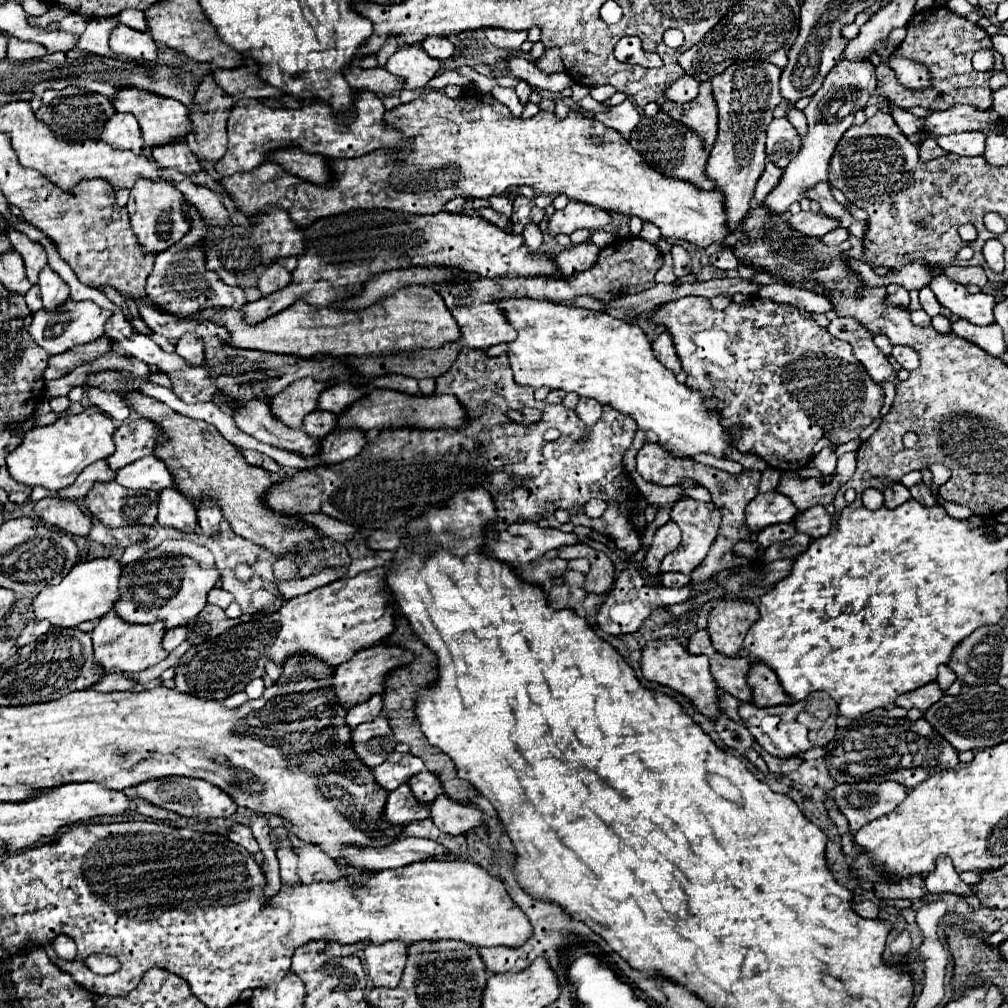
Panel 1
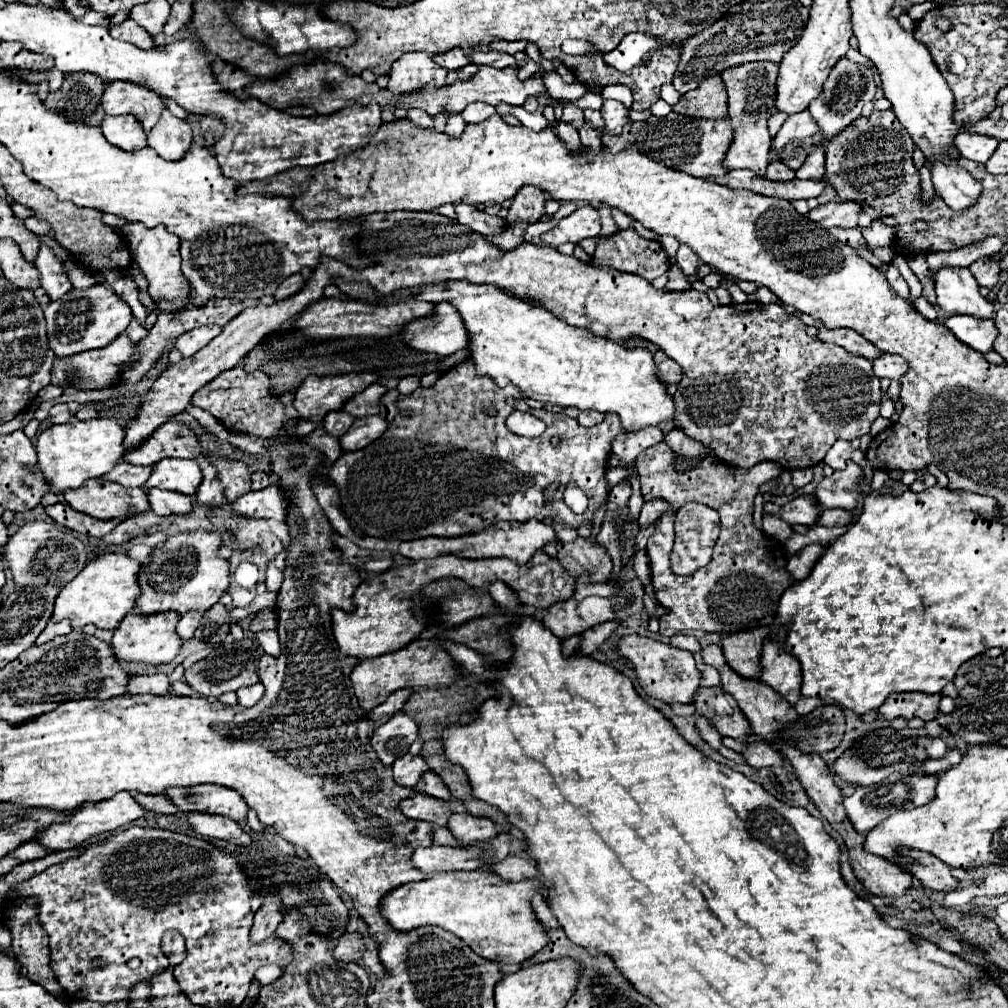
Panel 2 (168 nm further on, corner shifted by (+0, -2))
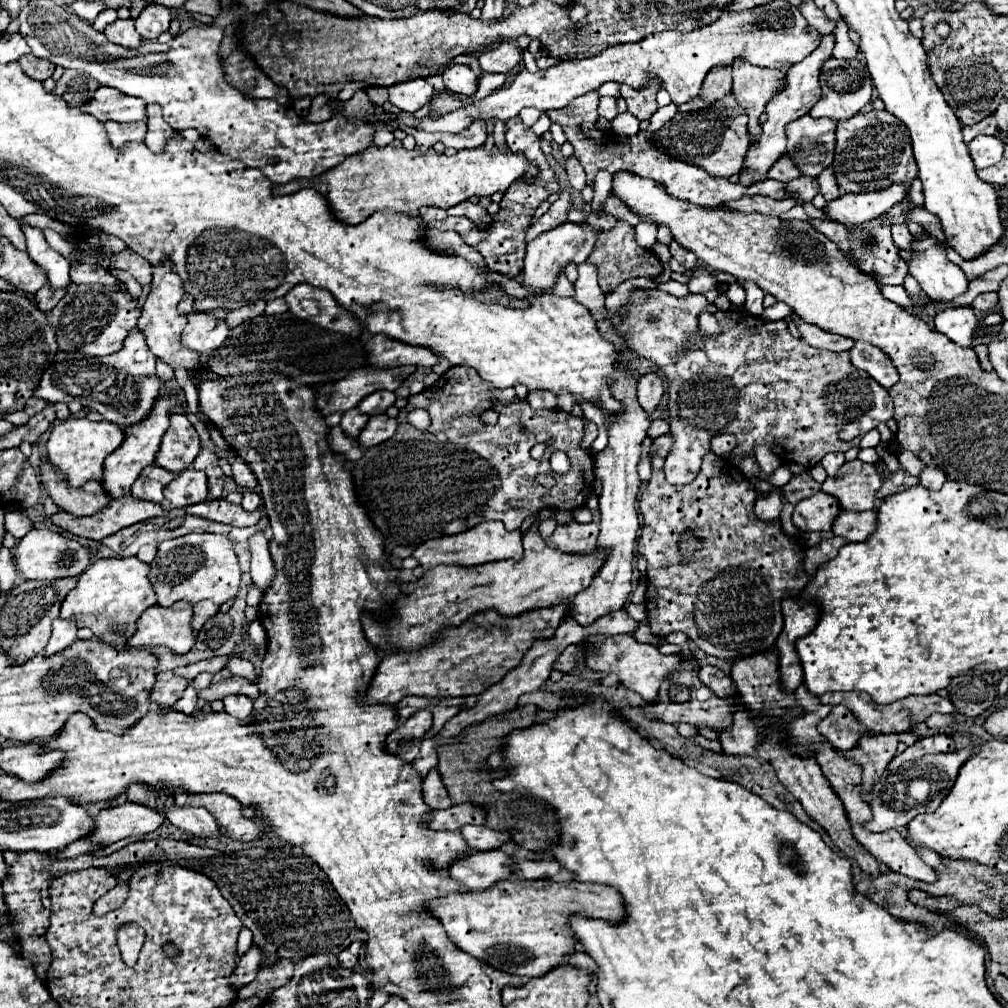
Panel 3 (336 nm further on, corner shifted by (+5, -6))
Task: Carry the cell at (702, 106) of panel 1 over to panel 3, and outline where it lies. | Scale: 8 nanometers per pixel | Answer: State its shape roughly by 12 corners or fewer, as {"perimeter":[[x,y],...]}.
{"perimeter":[[730,66],[708,72],[702,90],[678,106],[692,112],[710,106],[732,90]]}

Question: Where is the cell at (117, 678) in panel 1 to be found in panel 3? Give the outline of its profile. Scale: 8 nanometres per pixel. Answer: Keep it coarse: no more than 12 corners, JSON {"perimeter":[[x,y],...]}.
{"perimeter":[[172,676],[158,680],[150,700],[174,706],[190,680]]}

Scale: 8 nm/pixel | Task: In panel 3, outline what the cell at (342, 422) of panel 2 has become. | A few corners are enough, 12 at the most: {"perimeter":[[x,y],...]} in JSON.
{"perimeter":[[358,408],[344,412],[340,426],[358,438],[370,416]]}

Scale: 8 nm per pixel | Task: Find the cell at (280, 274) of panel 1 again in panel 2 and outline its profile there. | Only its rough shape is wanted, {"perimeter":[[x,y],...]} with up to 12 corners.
{"perimeter":[[291,274],[277,286],[273,298],[285,300],[303,288],[305,278]]}

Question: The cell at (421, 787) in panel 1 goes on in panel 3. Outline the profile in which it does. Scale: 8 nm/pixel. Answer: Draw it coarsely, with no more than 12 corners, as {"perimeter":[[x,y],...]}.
{"perimeter":[[436,768],[424,778],[424,800],[430,808],[448,808],[452,800]]}

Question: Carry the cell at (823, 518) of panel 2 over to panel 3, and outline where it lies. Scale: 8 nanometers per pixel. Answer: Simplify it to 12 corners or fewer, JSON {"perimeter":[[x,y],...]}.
{"perimeter":[[876,510],[840,512],[832,532],[864,542],[876,530]]}

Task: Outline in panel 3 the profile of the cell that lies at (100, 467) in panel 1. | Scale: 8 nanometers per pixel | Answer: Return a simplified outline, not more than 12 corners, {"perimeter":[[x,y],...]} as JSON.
{"perimeter":[[154,464],[146,466],[140,476],[154,478],[168,486],[178,474]]}

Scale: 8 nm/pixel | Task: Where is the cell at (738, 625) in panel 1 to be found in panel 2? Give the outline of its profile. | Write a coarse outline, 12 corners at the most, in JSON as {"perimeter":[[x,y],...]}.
{"perimeter":[[769,626],[721,636],[727,664],[759,678],[759,654]]}

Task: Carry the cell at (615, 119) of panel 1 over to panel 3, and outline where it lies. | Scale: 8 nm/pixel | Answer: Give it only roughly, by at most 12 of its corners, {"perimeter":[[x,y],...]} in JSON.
{"perimeter":[[600,98],[598,114],[612,120],[618,114],[614,98]]}

